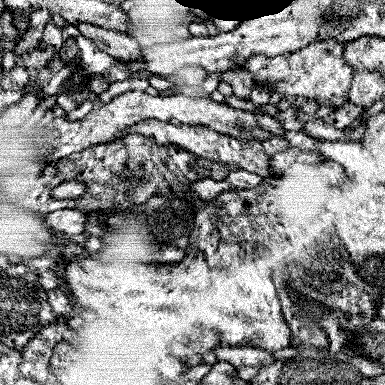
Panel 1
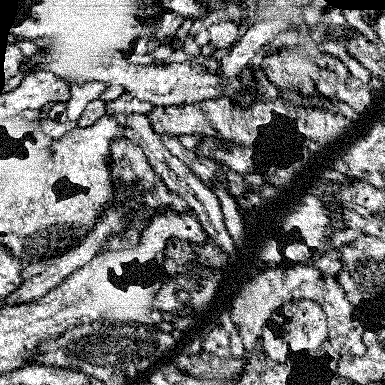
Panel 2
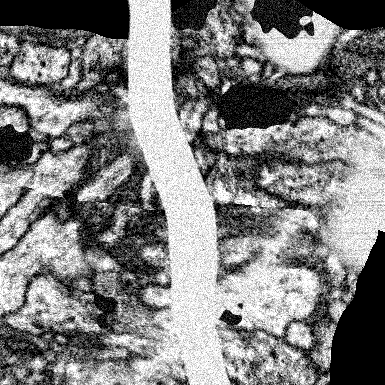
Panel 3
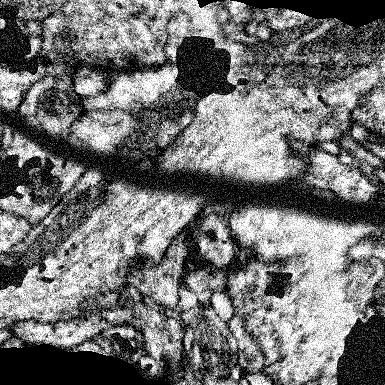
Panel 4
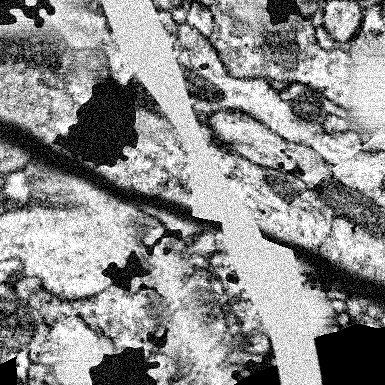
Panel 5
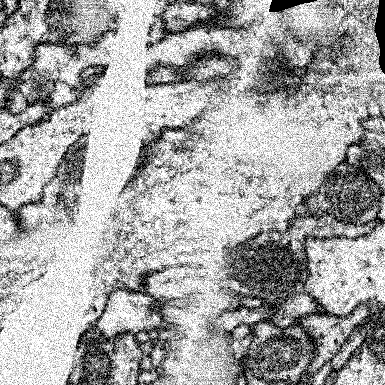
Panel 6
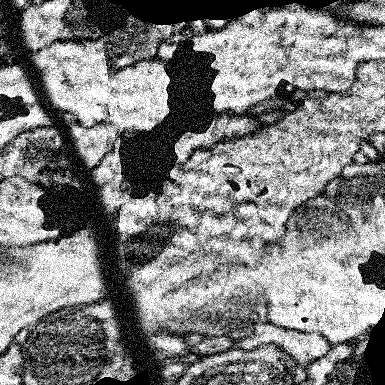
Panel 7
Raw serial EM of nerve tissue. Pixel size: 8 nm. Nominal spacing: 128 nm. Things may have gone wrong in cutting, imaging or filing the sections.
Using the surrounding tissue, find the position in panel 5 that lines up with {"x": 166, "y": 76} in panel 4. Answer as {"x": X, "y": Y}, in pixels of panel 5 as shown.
{"x": 214, "y": 75}

